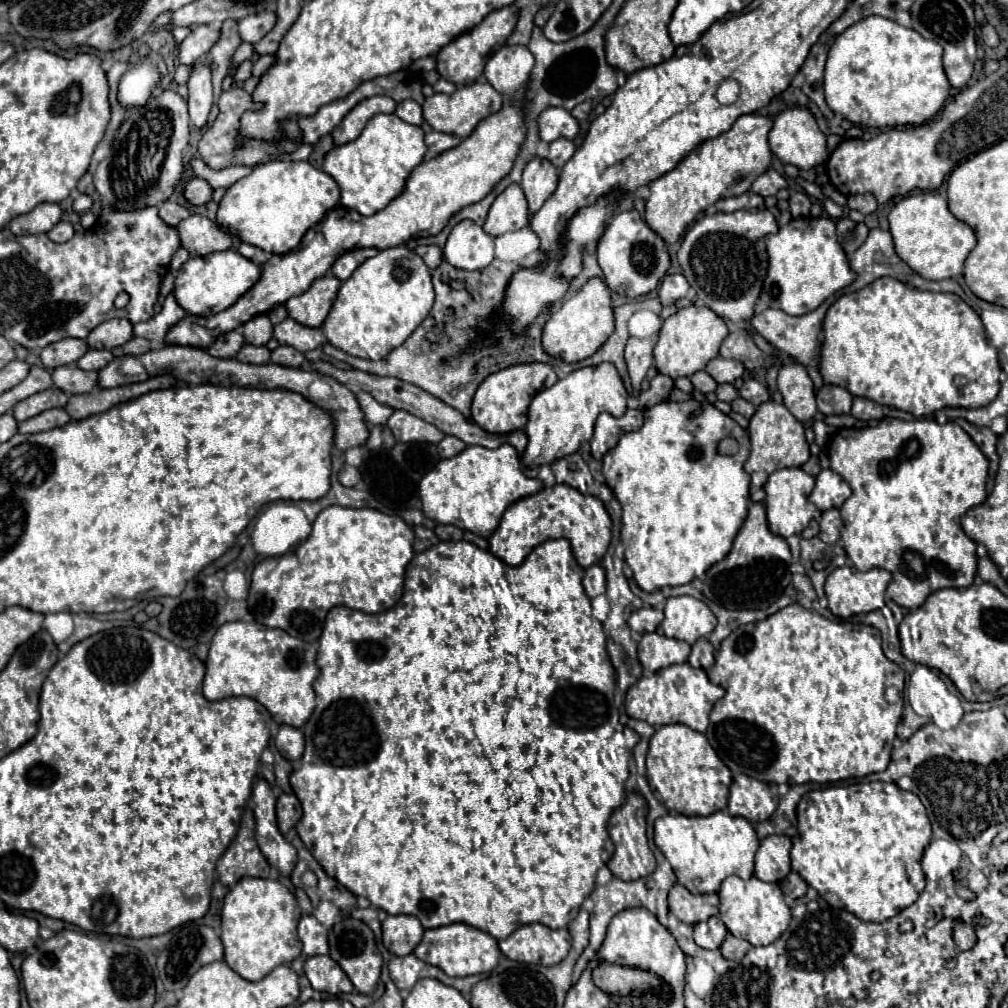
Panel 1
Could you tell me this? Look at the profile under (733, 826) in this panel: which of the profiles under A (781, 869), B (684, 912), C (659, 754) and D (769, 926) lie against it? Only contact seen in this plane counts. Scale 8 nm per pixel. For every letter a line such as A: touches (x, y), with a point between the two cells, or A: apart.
A: touches (754, 857)
B: touches (693, 892)
C: touches (696, 815)
D: touches (736, 876)

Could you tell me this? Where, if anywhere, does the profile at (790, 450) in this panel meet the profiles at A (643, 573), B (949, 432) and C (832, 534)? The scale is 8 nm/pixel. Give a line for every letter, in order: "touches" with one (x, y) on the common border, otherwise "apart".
A: touches (747, 458)
B: apart
C: apart

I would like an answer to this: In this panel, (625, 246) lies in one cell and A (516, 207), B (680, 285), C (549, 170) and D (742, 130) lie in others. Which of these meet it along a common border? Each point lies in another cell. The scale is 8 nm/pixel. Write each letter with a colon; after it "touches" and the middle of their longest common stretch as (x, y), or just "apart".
A: apart
B: touches (662, 279)
C: apart
D: touches (655, 232)

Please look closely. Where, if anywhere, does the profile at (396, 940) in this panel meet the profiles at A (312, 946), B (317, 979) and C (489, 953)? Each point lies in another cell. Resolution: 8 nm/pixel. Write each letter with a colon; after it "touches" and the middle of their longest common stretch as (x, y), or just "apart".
A: apart
B: apart
C: touches (420, 941)

